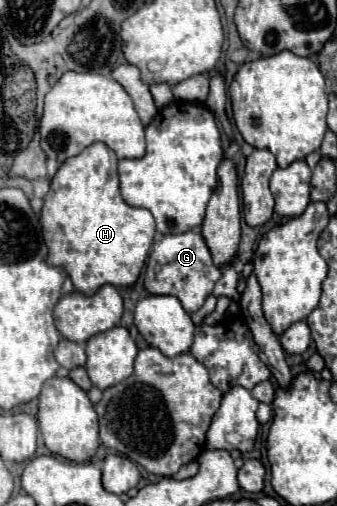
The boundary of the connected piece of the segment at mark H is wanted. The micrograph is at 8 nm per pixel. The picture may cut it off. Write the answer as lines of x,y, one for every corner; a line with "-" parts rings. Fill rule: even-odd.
105,143
89,145
79,155
65,159
65,163
57,169
55,177
51,179
51,189
45,197
45,205
41,209
41,227
43,239
49,247
47,263
63,267
69,273
75,289
85,295
93,295
105,283
115,287
133,285
145,265
155,237
153,215
143,207
131,207
123,201
119,193
117,157

